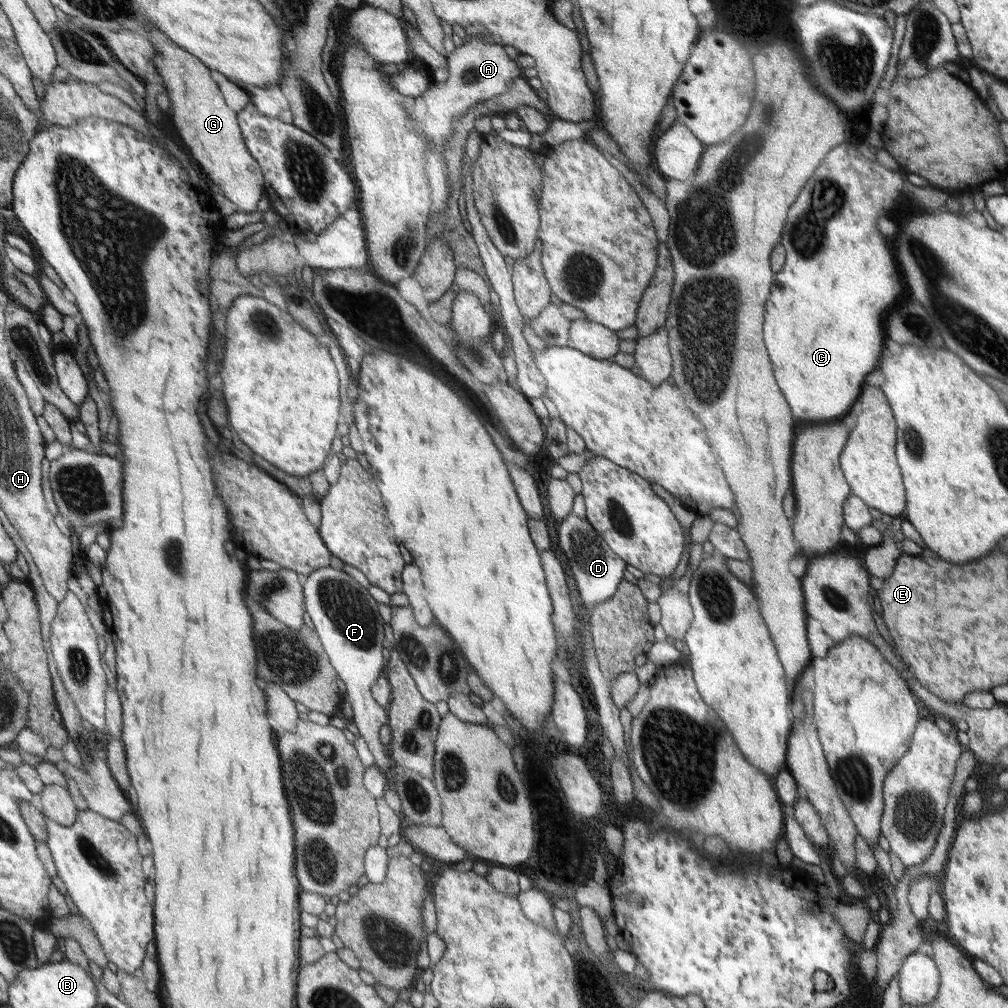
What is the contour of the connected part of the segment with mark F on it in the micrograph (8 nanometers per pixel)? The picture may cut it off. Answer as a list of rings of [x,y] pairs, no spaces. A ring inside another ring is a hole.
[[[329,565],[316,568],[302,577],[301,583],[306,620],[318,634],[324,653],[345,686],[347,700],[353,711],[351,721],[370,750],[373,765],[383,776],[389,777],[393,762],[385,754],[385,745],[381,744],[378,737],[379,728],[388,722],[388,713],[373,700],[370,693],[371,686],[383,670],[383,621],[377,614],[377,602],[351,576]]]

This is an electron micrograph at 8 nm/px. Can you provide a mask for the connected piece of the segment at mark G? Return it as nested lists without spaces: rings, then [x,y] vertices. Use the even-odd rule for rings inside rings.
[[[155,25],[148,28],[148,36],[150,36],[153,46],[157,48],[157,56],[155,56],[156,70],[161,76],[162,85],[168,96],[171,109],[171,127],[174,127],[182,138],[184,145],[187,146],[190,156],[205,173],[210,184],[216,184],[222,192],[222,195],[231,203],[237,206],[241,212],[253,212],[256,210],[255,204],[263,194],[263,178],[261,178],[260,165],[247,149],[244,140],[241,140],[239,128],[237,128],[237,118],[235,111],[225,106],[223,97],[220,95],[216,82],[211,78],[211,73],[207,66],[201,64],[195,56],[184,52],[177,46],[160,28]]]

